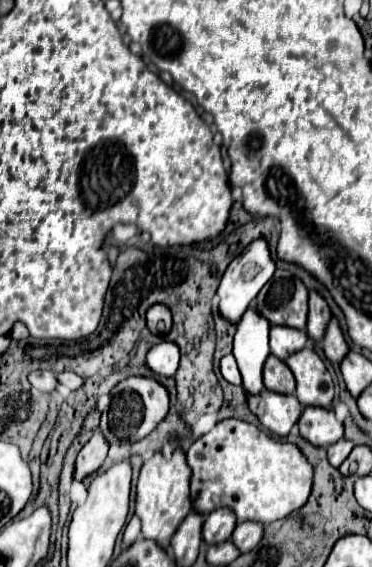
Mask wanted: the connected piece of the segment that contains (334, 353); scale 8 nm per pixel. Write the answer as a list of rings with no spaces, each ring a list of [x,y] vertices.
[[[332,320],[326,330],[326,338],[322,340],[322,350],[324,350],[330,364],[340,364],[346,358],[346,354],[350,352],[336,320]]]

